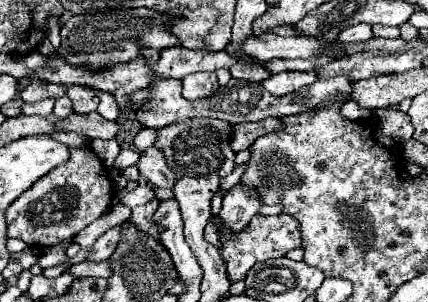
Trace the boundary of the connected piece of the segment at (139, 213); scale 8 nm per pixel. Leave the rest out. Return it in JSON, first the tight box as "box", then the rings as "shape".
{"box":[130,197,160,237],"shape":[[[154,197],[152,201],[134,207],[134,209],[132,209],[132,217],[130,217],[132,221],[136,221],[136,227],[138,227],[140,231],[150,233],[152,237],[158,237],[158,233],[160,233],[160,229],[158,229],[158,227],[154,225],[154,221],[152,221],[152,215],[154,215],[156,207],[158,207],[158,199]]]}

